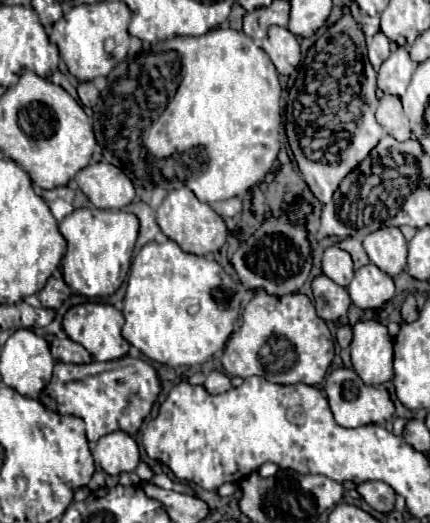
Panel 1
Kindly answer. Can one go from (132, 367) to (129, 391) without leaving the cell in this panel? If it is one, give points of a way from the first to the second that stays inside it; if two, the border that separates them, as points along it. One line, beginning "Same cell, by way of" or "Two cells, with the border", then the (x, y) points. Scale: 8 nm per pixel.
Same cell, by way of (132, 380)

